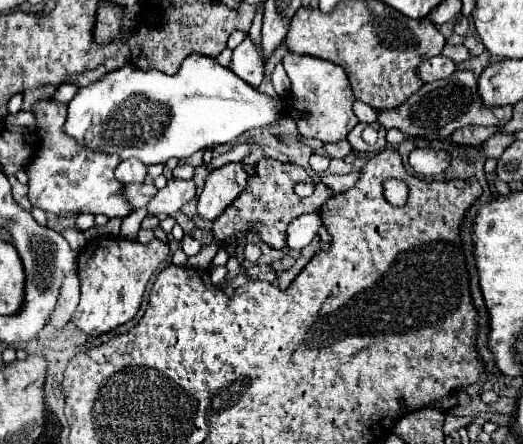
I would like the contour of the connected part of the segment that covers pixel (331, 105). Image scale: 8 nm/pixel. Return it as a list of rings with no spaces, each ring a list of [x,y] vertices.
[[[288,51],[282,59],[282,65],[292,83],[292,105],[288,105],[290,117],[298,123],[298,129],[304,137],[314,137],[324,143],[336,143],[346,139],[350,129],[358,123],[352,103],[356,101],[344,69],[336,63],[322,59],[312,59],[312,55],[292,55]]]

